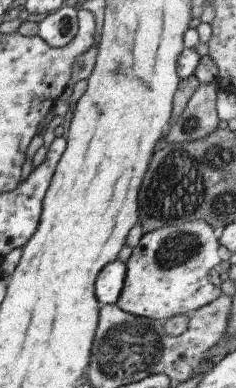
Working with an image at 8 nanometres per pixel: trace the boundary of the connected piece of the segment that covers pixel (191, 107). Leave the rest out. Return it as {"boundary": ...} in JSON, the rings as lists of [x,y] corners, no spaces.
{"boundary":[[[212,82],[201,85],[189,98],[182,114],[173,122],[165,141],[179,142],[199,139],[216,129],[216,90]]]}

